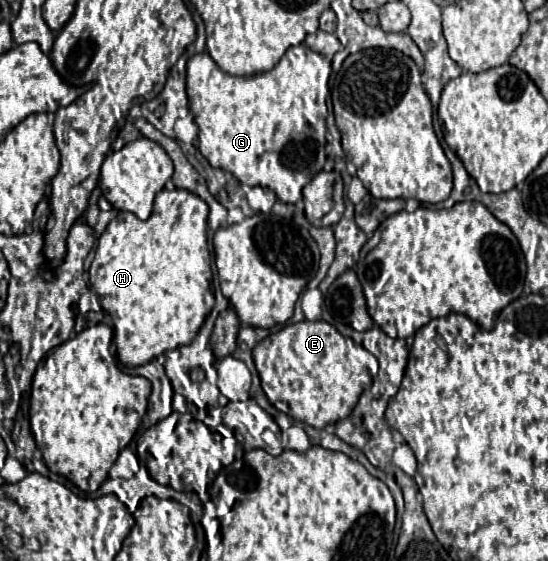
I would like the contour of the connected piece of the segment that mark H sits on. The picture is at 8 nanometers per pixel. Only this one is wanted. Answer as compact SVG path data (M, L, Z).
M162 189L156 195L152 215L146 221L140 221L130 211L120 211L100 235L94 261L88 270L89 284L98 295L102 309L112 317L118 359L124 365L144 365L164 351L188 345L214 307L214 295L210 291L212 269L206 241L206 219L208 205L200 197L186 189Z

